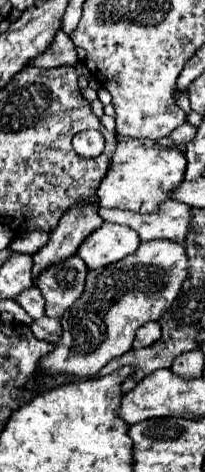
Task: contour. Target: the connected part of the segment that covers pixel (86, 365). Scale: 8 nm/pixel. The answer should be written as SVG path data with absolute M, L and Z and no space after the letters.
M146 241L126 259L104 269L88 271L82 297L64 313L62 337L42 361L38 361L40 377L74 375L82 379L96 377L104 365L130 351L134 333L148 321L158 321L174 303L188 273L184 245L174 241Z

